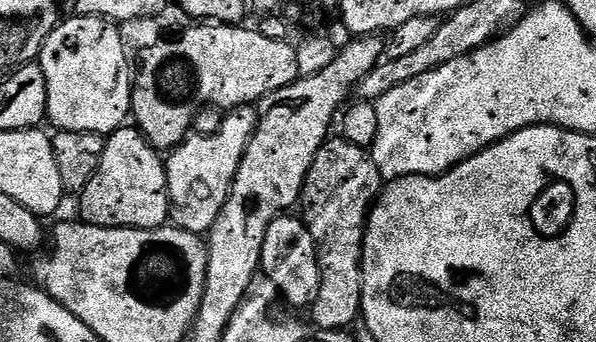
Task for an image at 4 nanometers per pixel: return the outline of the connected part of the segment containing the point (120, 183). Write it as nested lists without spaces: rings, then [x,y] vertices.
[[[134,126],[117,128],[105,141],[100,166],[80,193],[81,219],[101,228],[163,227],[170,220],[170,191],[163,157]]]

